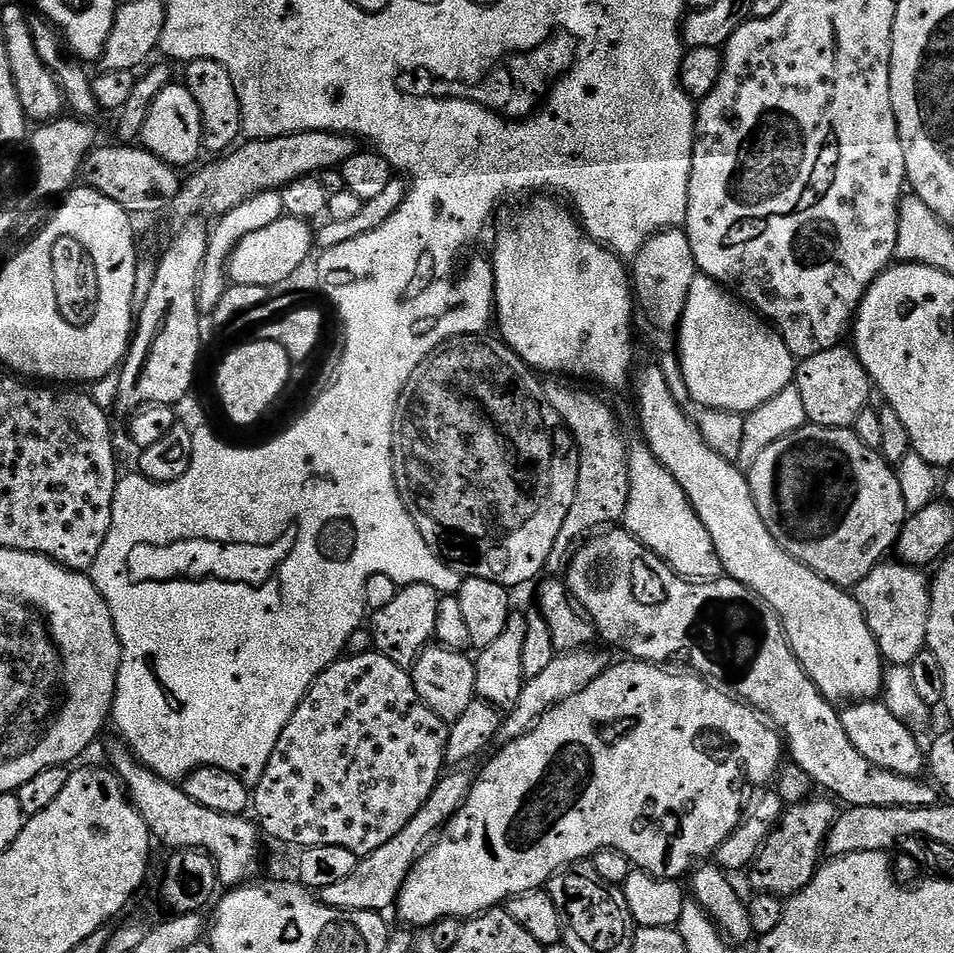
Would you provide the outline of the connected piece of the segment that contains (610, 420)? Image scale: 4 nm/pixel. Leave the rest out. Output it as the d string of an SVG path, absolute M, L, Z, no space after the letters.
M560 382L556 389L548 392L548 401L552 412L560 415L565 426L572 431L580 465L576 468L576 497L568 512L563 513L564 521L556 532L556 541L552 543L548 559L548 568L552 570L563 569L569 557L597 530L619 525L630 498L629 441L624 438L615 410L602 397L564 383L568 382Z

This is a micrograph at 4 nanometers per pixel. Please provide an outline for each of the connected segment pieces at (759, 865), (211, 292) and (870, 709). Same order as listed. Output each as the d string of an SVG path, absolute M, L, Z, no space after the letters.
M809 798L793 804L780 817L771 834L766 838L764 849L756 856L757 889L761 893L771 893L779 898L791 898L814 878L816 869L822 863L822 853L826 848L828 831L834 826L838 808L831 799Z
M279 191L258 192L246 202L234 206L234 210L225 212L215 221L216 225L214 223L211 225L208 234L206 262L202 266L200 285L198 286L198 306L201 313L210 314L216 309L218 302L222 302L225 285L220 284L220 275L223 277L227 273L228 261L231 260L238 244L242 242L242 238L246 238L250 234L258 234L258 230L266 230L266 226L274 226L274 222L278 222L283 215L285 215L285 211Z
M875 699L861 700L849 703L845 708L848 709L840 712L842 730L846 730L846 735L850 742L854 742L862 758L870 758L874 766L885 768L899 776L916 778L921 775L920 771L925 771L926 752L923 747L920 749L920 744L916 741L917 733L907 728L898 718L894 718L894 714L890 714L883 702Z

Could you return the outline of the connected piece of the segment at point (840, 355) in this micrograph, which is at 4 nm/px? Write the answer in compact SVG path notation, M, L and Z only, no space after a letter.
M837 346L822 354L814 354L814 358L806 358L796 365L794 387L802 394L802 406L806 406L806 414L812 424L823 428L852 428L856 419L869 407L868 399L874 396L874 385L862 362L856 357L851 347Z

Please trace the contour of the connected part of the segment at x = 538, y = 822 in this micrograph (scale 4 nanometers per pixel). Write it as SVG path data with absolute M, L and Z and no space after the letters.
M628 658L625 661L625 664L613 663L607 672L594 678L594 682L586 686L586 690L566 698L561 704L555 704L527 734L503 745L499 749L501 752L481 770L480 776L478 772L464 805L452 815L442 835L421 855L404 879L404 885L400 888L398 909L400 908L401 918L406 923L413 924L408 926L428 930L440 920L471 918L482 912L493 911L514 896L543 889L557 872L587 861L601 850L621 852L639 871L649 872L650 875L663 880L679 881L680 876L687 877L693 871L692 860L707 861L718 850L718 846L722 846L722 842L730 838L730 834L742 819L736 784L742 783L743 780L748 784L775 781L778 765L782 760L779 746L759 744L761 717L723 688L713 686L696 674L683 676L680 672L667 672L667 667L646 660Z

